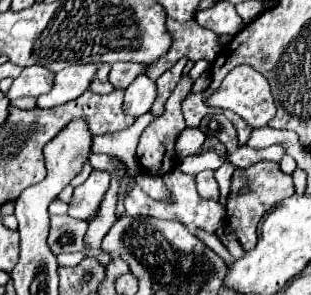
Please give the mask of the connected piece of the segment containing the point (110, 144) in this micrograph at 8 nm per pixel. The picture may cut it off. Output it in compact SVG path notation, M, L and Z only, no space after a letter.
M149 111L145 115L141 115L129 129L125 131L117 131L117 133L109 133L109 135L99 135L93 139L91 151L93 153L107 153L107 155L115 155L121 157L125 161L125 165L129 167L129 177L135 177L139 173L139 165L137 165L137 157L135 157L135 147L137 141L143 133L143 129L155 121L157 117Z

